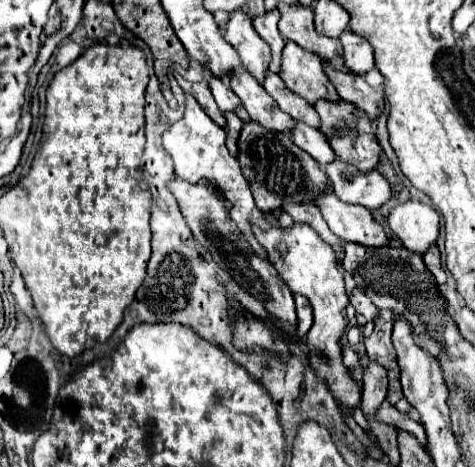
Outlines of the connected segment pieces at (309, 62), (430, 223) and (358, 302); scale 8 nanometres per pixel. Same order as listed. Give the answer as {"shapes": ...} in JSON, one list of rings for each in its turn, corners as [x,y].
{"shapes":[[[[286,40],[282,50],[280,76],[290,90],[314,104],[320,98],[338,100],[338,92],[322,70],[322,60],[310,50],[304,50],[292,40]]],[[[408,200],[390,210],[388,226],[402,240],[404,248],[422,254],[438,238],[438,212],[422,202]]],[[[360,288],[354,290],[354,294],[350,296],[350,302],[356,308],[356,312],[364,314],[368,320],[374,320],[378,316],[378,308],[370,302],[370,298],[364,292],[360,292]]]]}

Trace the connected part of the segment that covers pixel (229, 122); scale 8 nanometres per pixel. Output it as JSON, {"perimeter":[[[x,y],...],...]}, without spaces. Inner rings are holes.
{"perimeter":[[[224,112],[224,118],[226,118],[226,146],[230,154],[236,156],[238,154],[236,142],[238,142],[238,132],[242,128],[242,120],[234,112]]]}

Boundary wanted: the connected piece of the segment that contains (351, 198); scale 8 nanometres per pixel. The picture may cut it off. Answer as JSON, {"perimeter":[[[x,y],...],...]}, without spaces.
{"perimeter":[[[336,158],[334,162],[324,166],[324,172],[332,182],[334,194],[342,202],[360,204],[368,210],[376,210],[392,196],[388,180],[378,170],[360,172],[354,164]]]}

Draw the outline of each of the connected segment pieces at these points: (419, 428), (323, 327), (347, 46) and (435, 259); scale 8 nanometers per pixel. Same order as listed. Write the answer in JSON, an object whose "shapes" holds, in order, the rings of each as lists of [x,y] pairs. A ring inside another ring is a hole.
{"shapes":[[[[385,400],[377,410],[376,420],[386,422],[386,424],[396,426],[396,428],[406,430],[406,432],[412,432],[422,446],[426,444],[426,434],[423,426],[398,411],[388,400]]],[[[296,222],[290,228],[268,228],[268,230],[252,226],[252,232],[254,232],[258,244],[262,244],[262,248],[268,252],[268,260],[276,268],[278,276],[286,282],[286,286],[294,294],[306,296],[312,304],[314,324],[310,328],[310,332],[306,334],[312,368],[318,372],[318,376],[322,380],[326,380],[326,384],[330,384],[330,390],[332,390],[334,398],[338,400],[338,404],[342,406],[342,410],[356,408],[360,404],[362,394],[360,394],[358,384],[352,380],[350,372],[344,368],[342,350],[340,350],[340,338],[348,326],[348,318],[346,318],[348,294],[344,290],[344,278],[342,278],[344,270],[342,270],[342,264],[338,264],[340,260],[336,258],[334,248],[330,244],[326,244],[318,236],[318,232],[314,232],[314,228],[310,224]],[[336,358],[340,360],[342,368],[338,368],[338,366],[334,368]]],[[[346,30],[340,34],[340,42],[344,46],[344,66],[358,74],[364,74],[374,68],[372,46],[362,36]]],[[[430,246],[430,248],[422,254],[422,258],[424,258],[426,268],[434,274],[436,282],[438,282],[438,284],[444,284],[444,282],[446,282],[446,272],[444,272],[444,268],[442,268],[442,264],[440,264],[440,252],[438,252],[438,248],[436,248],[436,246]]]]}

